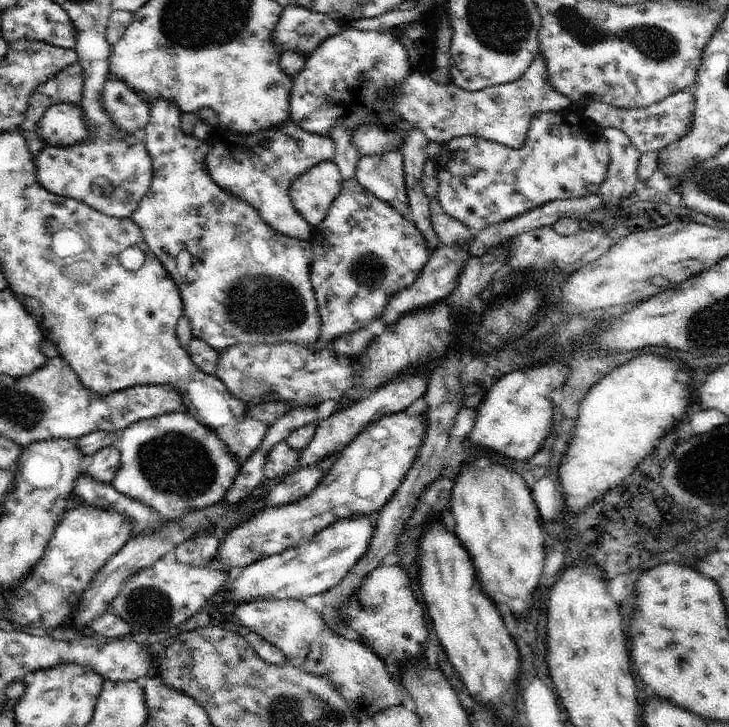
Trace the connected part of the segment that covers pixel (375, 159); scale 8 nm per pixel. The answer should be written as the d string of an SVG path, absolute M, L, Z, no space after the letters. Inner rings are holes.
M402 148L386 154L358 156L355 177L360 186L386 201L402 216L410 215Z

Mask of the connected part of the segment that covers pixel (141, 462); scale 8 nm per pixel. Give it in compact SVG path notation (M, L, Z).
M170 412L131 424L122 431L119 451L120 470L111 485L169 519L225 500L241 467L222 440L188 412Z

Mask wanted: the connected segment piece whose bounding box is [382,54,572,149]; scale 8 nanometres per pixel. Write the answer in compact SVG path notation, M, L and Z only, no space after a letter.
M542 54L534 58L526 74L516 82L491 86L476 92L462 90L452 83L438 84L430 76L413 71L402 82L402 86L388 90L382 96L382 102L390 110L400 114L406 125L420 128L429 142L448 146L448 142L454 138L477 136L513 149L518 149L524 144L529 124L536 112L560 112L572 107L572 102L567 96L558 94L552 88L548 80L546 58Z

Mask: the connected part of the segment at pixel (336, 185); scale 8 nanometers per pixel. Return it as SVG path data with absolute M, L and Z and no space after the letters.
M328 160L306 170L292 182L288 193L294 208L312 227L326 218L336 195L342 190L343 180L338 166Z

